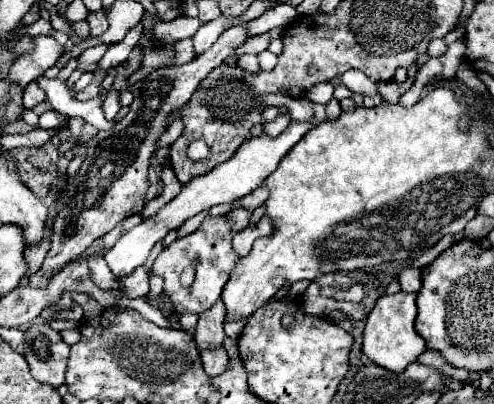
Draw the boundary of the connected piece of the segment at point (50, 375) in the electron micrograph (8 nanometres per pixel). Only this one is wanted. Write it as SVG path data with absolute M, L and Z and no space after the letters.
M45 321L33 323L25 331L25 359L33 379L59 387L65 381L65 367L69 359L69 345Z

